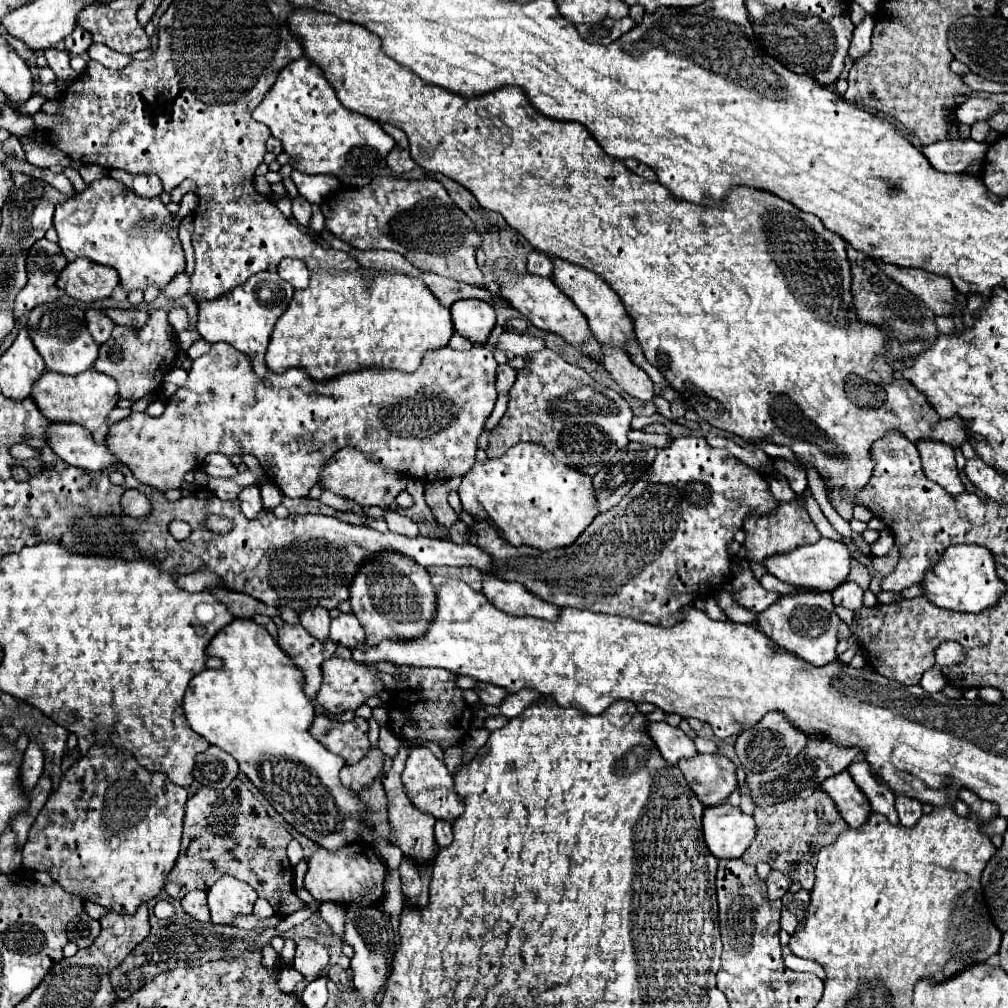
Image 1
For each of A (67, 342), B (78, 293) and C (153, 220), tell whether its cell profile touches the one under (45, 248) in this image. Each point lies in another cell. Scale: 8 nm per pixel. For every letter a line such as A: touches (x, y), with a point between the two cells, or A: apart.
A: touches (41, 304)
B: touches (58, 277)
C: touches (62, 253)

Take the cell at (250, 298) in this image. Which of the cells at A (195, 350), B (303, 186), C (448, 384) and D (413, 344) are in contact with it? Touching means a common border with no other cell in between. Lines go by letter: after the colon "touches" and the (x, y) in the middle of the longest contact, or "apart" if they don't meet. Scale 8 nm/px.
A: touches (205, 340)
B: apart
C: touches (244, 354)
D: touches (272, 332)

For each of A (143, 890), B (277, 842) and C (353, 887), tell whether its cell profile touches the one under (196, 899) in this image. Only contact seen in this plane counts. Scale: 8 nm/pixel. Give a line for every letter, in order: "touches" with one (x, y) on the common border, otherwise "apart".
A: apart
B: touches (192, 891)
C: apart

